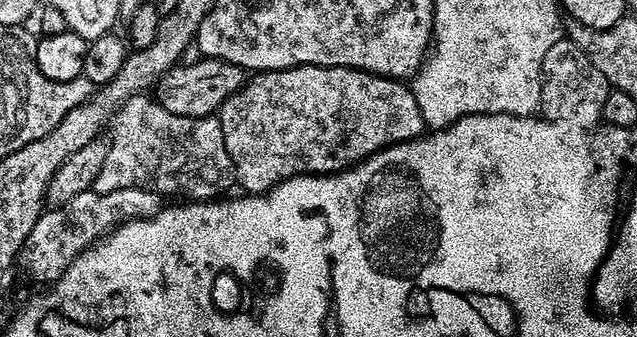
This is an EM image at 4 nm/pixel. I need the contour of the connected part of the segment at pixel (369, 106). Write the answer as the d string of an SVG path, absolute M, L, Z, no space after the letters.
M326 65L254 72L239 92L221 104L219 120L236 184L242 185L249 195L268 194L280 181L302 177L304 173L341 173L389 145L415 140L427 129L412 88L404 80Z

